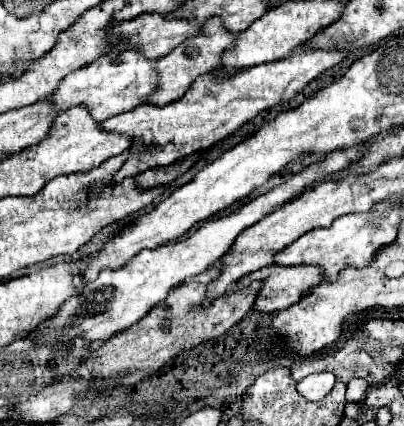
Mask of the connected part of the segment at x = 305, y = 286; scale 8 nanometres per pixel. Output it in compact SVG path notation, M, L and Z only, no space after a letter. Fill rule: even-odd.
M271 264L267 268L243 276L237 284L239 288L243 288L251 280L261 280L263 288L257 294L253 308L259 312L277 312L297 304L303 296L307 296L313 286L323 282L321 274L323 272L319 270L319 266Z

